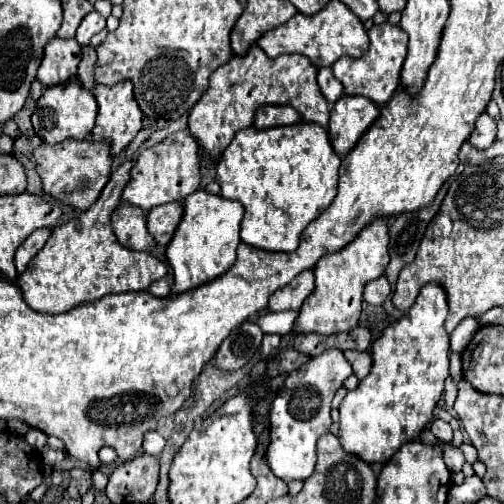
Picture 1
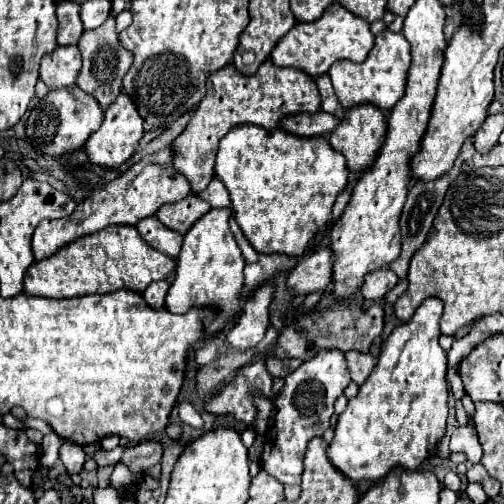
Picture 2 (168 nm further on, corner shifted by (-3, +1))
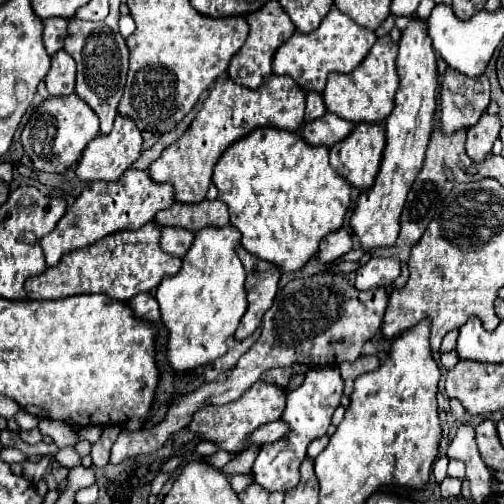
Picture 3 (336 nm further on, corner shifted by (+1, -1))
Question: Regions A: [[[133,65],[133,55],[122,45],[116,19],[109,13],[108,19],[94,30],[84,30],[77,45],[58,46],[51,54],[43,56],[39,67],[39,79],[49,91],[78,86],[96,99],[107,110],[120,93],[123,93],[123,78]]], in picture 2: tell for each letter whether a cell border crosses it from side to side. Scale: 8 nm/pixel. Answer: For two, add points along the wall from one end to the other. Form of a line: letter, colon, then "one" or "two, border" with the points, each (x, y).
A: two, border (77, 45), (81, 66), (78, 70), (75, 84)

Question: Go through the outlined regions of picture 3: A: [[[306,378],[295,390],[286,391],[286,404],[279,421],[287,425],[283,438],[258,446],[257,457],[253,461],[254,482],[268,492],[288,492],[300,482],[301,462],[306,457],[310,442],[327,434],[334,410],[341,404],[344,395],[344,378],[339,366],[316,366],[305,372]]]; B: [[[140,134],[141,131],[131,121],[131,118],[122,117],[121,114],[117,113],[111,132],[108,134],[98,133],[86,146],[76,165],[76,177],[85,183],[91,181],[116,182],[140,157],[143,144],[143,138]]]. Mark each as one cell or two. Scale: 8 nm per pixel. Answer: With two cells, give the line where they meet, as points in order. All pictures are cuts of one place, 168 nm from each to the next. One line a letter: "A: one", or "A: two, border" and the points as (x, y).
A: one
B: one

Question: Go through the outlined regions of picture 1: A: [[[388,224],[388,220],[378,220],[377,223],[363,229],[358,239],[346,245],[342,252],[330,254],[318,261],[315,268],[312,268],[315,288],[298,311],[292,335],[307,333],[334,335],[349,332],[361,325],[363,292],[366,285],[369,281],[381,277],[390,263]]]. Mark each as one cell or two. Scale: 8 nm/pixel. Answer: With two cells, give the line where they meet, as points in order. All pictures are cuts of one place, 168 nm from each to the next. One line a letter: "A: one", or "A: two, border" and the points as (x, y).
A: one

